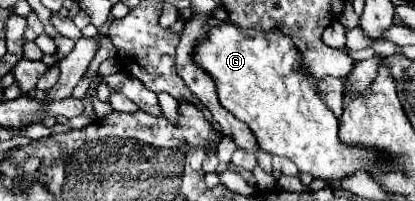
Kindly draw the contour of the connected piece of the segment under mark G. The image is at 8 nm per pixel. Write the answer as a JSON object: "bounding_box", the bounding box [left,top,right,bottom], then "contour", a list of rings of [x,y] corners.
{"bounding_box":[192,22,376,178],"contour":[[[220,22],[210,26],[206,40],[200,38],[194,46],[192,60],[216,82],[216,92],[220,104],[230,110],[238,120],[246,122],[252,134],[258,140],[258,146],[264,152],[278,154],[290,158],[300,172],[308,172],[316,178],[344,178],[358,170],[364,170],[376,162],[374,150],[364,150],[358,146],[342,146],[338,140],[338,120],[332,110],[322,102],[318,90],[314,88],[314,78],[300,72],[302,60],[298,58],[298,48],[294,46],[292,38],[282,34],[278,28],[270,30],[254,30],[242,28],[234,22]]]}

